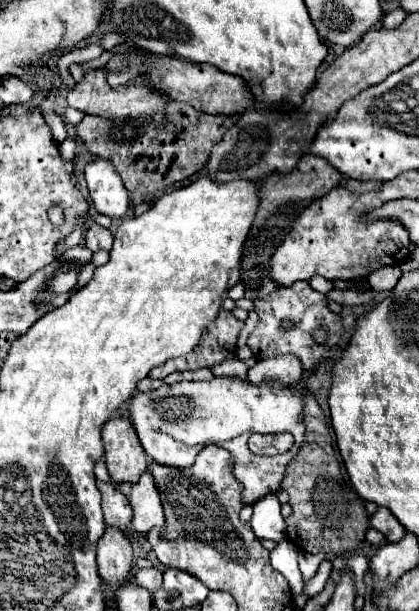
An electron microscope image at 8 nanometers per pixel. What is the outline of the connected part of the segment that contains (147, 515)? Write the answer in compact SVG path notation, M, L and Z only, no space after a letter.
M144 471L136 483L118 483L114 487L128 497L134 509L134 531L148 533L152 527L160 527L166 523L160 493L150 471Z

